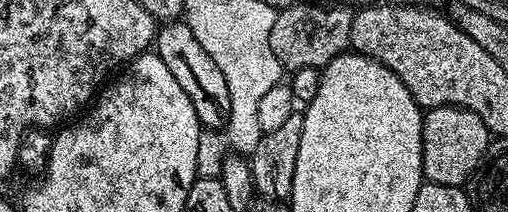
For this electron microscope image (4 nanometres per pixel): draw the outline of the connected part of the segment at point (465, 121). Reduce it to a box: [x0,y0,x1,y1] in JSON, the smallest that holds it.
[422,105,492,186]

